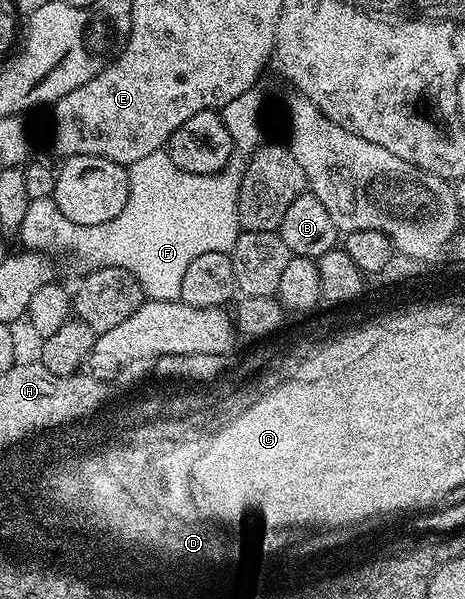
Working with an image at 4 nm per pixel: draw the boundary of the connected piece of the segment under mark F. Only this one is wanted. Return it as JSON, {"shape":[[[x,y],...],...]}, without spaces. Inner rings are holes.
{"shape":[[[261,88],[246,91],[245,94],[232,99],[224,105],[221,117],[227,125],[233,139],[233,154],[227,167],[222,172],[210,175],[198,175],[194,172],[182,171],[175,166],[166,151],[146,155],[146,159],[138,159],[138,163],[127,166],[130,195],[126,199],[126,207],[110,219],[110,223],[97,225],[79,225],[70,223],[62,211],[52,202],[51,197],[31,200],[29,209],[18,230],[18,237],[24,240],[23,248],[28,251],[52,251],[61,249],[64,253],[81,253],[88,257],[89,270],[102,267],[122,267],[138,279],[145,298],[149,301],[179,301],[182,291],[182,279],[190,263],[198,259],[198,255],[206,255],[206,251],[229,252],[236,236],[242,231],[238,219],[238,191],[244,174],[245,162],[243,157],[251,156],[263,144],[262,138],[262,111],[264,109],[264,95]]]}

